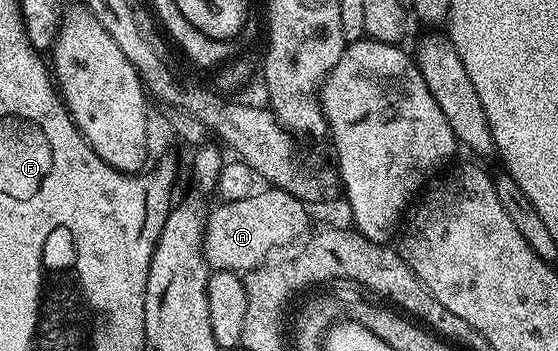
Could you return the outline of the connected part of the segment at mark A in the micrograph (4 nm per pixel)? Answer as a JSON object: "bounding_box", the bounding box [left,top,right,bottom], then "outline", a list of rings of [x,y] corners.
{"bounding_box":[204,189,309,274],"outline":[[[285,189],[265,190],[251,193],[246,199],[217,204],[217,209],[215,206],[209,212],[204,228],[204,258],[213,270],[228,269],[239,274],[251,271],[263,266],[275,249],[284,249],[309,232],[309,206],[305,202]]]}

